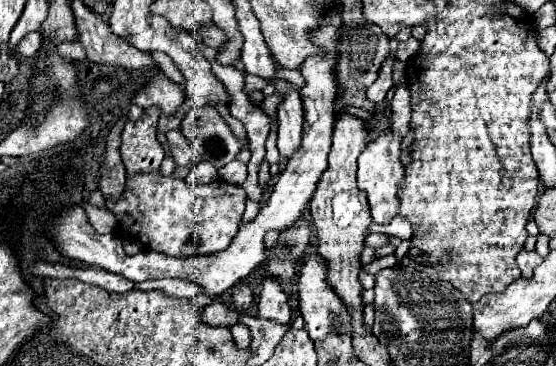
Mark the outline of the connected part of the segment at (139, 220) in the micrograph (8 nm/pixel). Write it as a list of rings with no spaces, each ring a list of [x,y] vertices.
[[[159,171],[147,173],[147,175],[127,175],[127,187],[123,193],[123,199],[113,203],[107,201],[107,209],[115,213],[117,221],[123,225],[123,229],[131,231],[147,249],[167,253],[173,257],[187,257],[187,255],[209,255],[223,251],[231,245],[231,239],[235,237],[237,225],[241,223],[241,215],[245,211],[243,207],[245,191],[239,185],[199,185],[199,187],[187,187],[185,181],[173,179],[173,177],[161,177]]]

